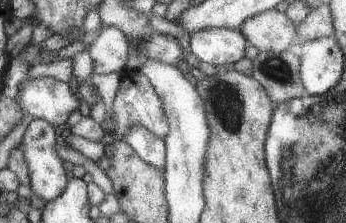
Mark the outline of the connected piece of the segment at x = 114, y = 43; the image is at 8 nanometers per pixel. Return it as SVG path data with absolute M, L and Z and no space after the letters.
M103 27L101 33L95 37L87 49L93 59L95 73L107 75L107 73L125 71L129 55L129 41L117 27Z

